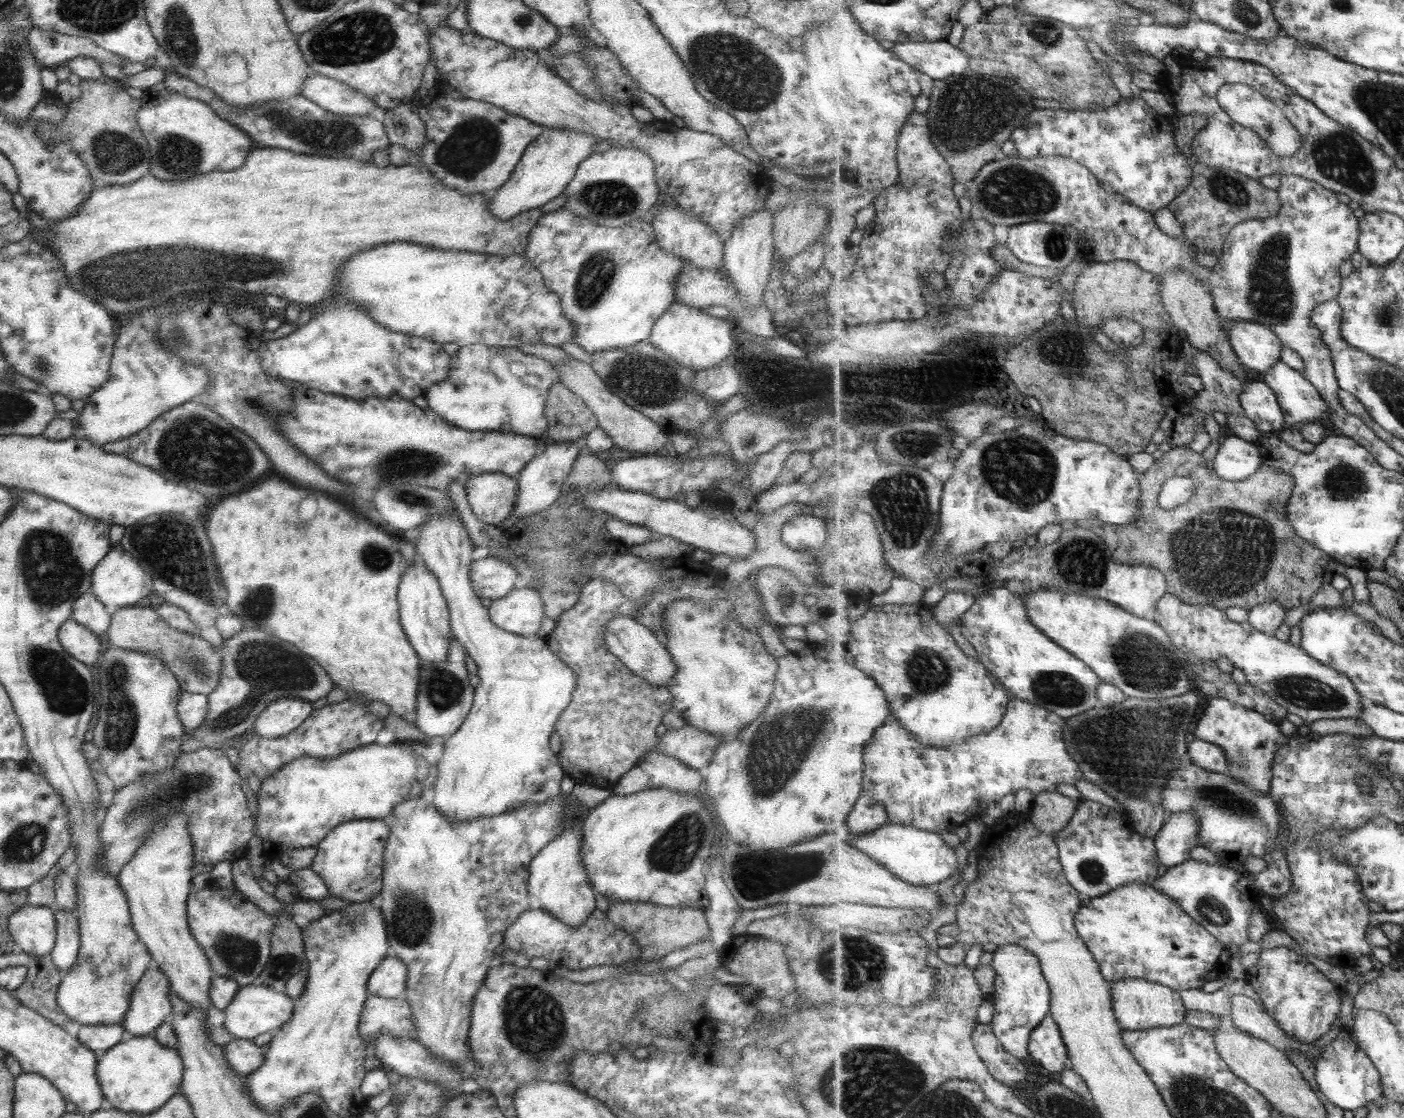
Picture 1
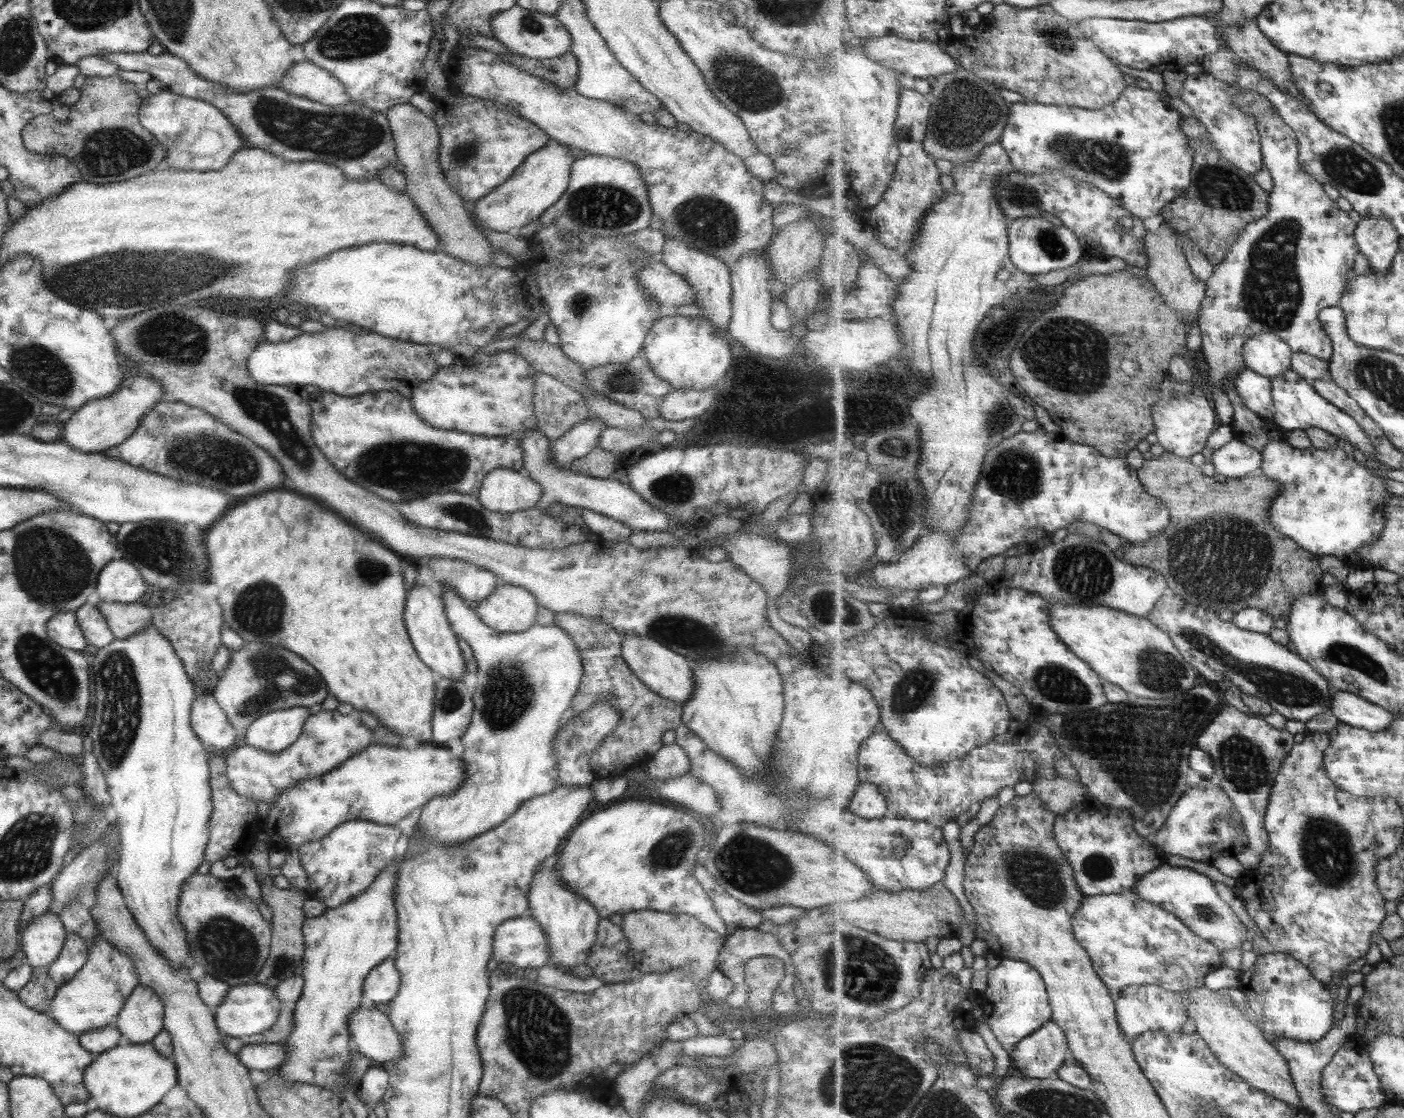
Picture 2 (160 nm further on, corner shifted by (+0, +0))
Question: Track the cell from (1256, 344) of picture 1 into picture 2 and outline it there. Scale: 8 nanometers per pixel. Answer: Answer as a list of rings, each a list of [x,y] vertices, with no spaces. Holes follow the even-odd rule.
[[[1262,332],[1247,340],[1243,356],[1246,357],[1246,368],[1272,380],[1291,370],[1294,349],[1282,337]]]

